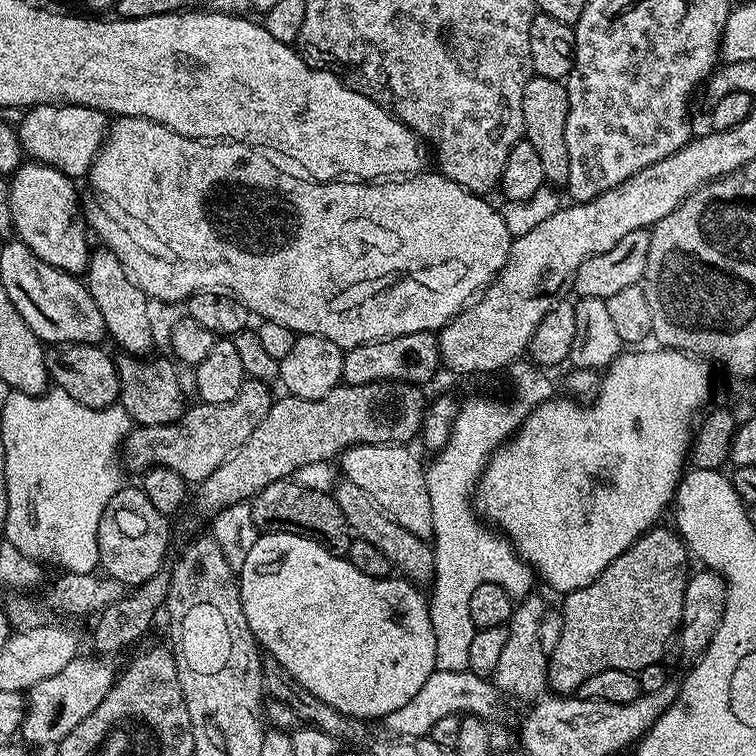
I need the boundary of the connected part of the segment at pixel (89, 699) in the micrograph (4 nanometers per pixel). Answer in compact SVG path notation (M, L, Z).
M78 654L66 667L58 670L54 678L46 678L29 688L26 693L26 707L24 709L24 721L20 727L19 735L25 745L52 744L59 745L61 740L82 722L82 718L90 718L94 710L98 710L102 698L110 694L112 683L118 675L118 668L111 664L111 659L100 654L84 656Z

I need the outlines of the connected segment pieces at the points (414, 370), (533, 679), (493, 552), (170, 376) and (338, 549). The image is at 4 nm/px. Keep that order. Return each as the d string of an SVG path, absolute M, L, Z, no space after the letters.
M419 332L369 344L356 344L345 351L342 374L344 375L343 383L354 386L373 384L379 380L394 380L424 386L427 380L435 378L436 371L441 371L441 368L440 341L437 333Z
M528 596L524 601L517 603L512 610L512 617L506 625L508 637L506 646L498 666L494 683L505 697L513 696L516 700L535 702L545 695L548 688L548 657L549 653L542 650L542 642L538 633L542 627L542 618L546 611L544 600L540 596Z
M521 358L511 365L512 372L512 401L503 404L500 400L468 400L459 405L456 413L456 420L452 423L450 438L444 448L435 453L436 456L426 468L426 486L430 494L430 510L434 514L434 526L432 527L431 537L434 539L434 566L436 575L431 581L430 599L428 609L430 610L430 622L434 626L434 658L439 670L462 670L468 671L470 662L470 641L474 638L476 627L474 618L470 618L470 597L474 590L483 584L497 584L503 588L515 589L516 576L528 580L534 576L534 569L531 568L516 553L512 546L512 541L505 538L495 527L489 526L478 515L474 507L474 493L476 481L484 472L484 467L488 465L488 460L492 453L505 443L514 433L520 429L526 417L532 411L553 399L552 380L545 369Z
M120 354L115 357L120 379L118 404L125 408L126 414L136 426L166 426L178 422L178 418L182 418L186 411L186 390L180 381L181 373L176 372L177 365L171 359L148 359L152 358L131 354Z
M289 478L266 486L257 496L252 497L250 503L257 533L298 534L302 538L310 538L314 542L318 542L336 556L347 557L354 533L346 522L346 514L342 514L342 510L338 510L335 495L310 490L306 486L298 486L295 479Z

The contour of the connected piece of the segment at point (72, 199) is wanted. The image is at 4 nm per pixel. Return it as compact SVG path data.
M25 162L17 172L12 173L8 185L8 201L15 235L42 262L54 266L72 276L87 273L90 247L90 228L85 213L80 213L80 196L76 193L77 181L62 174L49 164Z

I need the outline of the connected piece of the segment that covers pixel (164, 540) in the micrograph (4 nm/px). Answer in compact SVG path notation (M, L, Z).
M143 487L119 488L114 498L106 502L106 510L102 510L102 522L98 522L98 558L103 575L126 586L135 586L154 578L154 574L158 574L165 567L164 555L168 552L168 524L170 524L169 517L158 514L158 510L154 510L150 498L146 498Z

